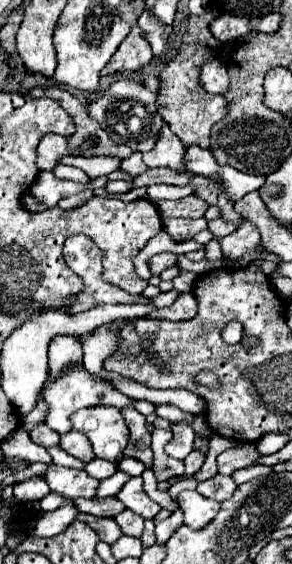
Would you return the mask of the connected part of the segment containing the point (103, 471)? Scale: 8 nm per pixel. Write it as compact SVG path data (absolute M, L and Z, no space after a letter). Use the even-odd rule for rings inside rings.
M95 458L89 464L85 464L85 470L87 470L89 476L93 476L97 480L105 480L105 478L109 478L117 472L117 464L109 462L109 460L103 460L103 458Z

